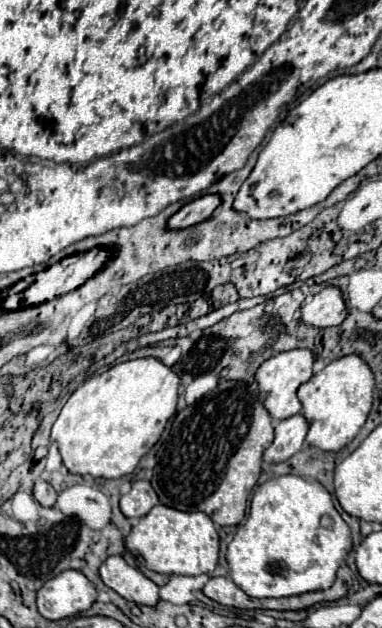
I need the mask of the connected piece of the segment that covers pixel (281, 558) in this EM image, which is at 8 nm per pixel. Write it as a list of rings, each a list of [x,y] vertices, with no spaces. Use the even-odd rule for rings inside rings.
[[[281,475],[257,485],[251,497],[249,515],[227,547],[227,563],[231,569],[229,577],[235,581],[237,587],[241,587],[247,595],[255,599],[291,597],[307,591],[323,591],[331,587],[331,583],[335,581],[335,573],[345,563],[349,551],[351,551],[349,525],[333,507],[333,499],[325,491],[325,487],[317,481],[309,481],[299,475]]]

